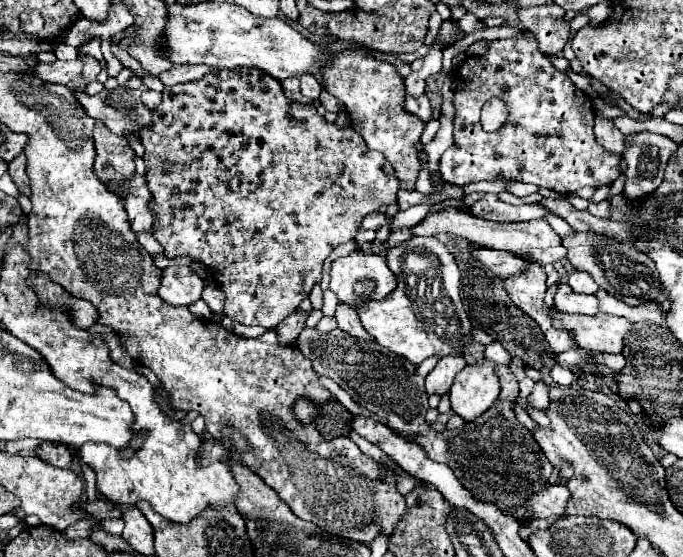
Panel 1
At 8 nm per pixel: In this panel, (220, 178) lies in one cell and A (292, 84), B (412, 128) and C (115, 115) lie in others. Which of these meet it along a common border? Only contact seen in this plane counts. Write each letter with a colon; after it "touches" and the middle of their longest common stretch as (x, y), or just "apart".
A: touches (290, 98)
B: touches (378, 151)
C: touches (147, 125)

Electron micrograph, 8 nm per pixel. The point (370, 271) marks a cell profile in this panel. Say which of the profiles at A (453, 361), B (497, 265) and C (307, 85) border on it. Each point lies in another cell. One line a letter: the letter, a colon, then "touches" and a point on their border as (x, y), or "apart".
A: apart
B: apart
C: apart

